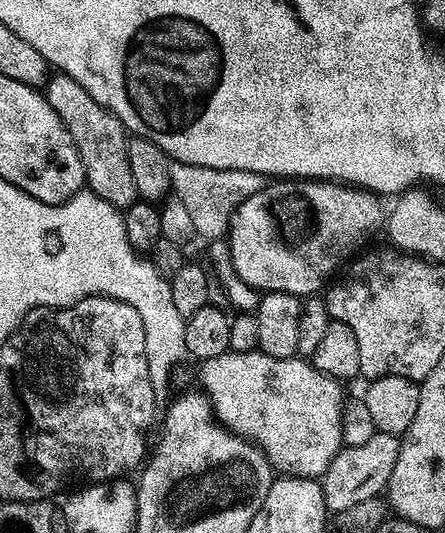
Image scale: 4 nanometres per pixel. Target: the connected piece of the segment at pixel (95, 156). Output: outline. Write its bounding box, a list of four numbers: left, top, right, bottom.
[42,72,138,208]

